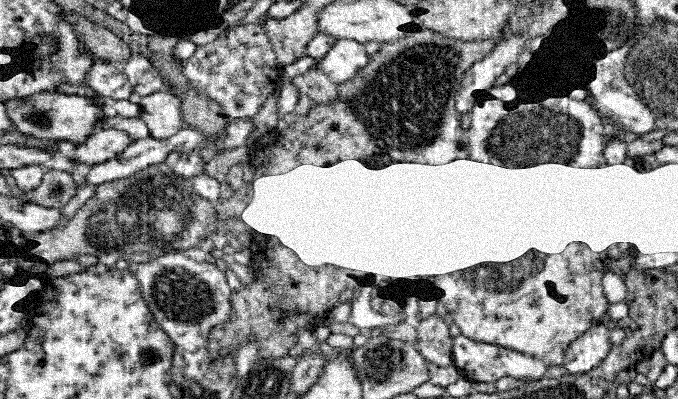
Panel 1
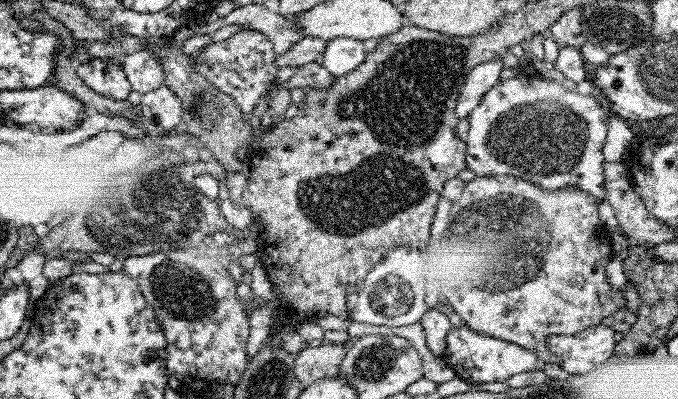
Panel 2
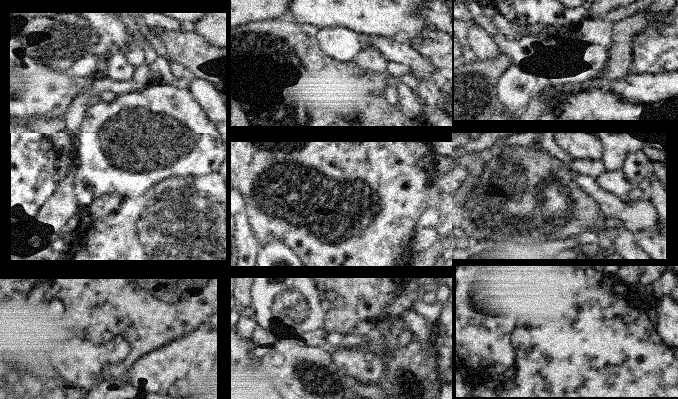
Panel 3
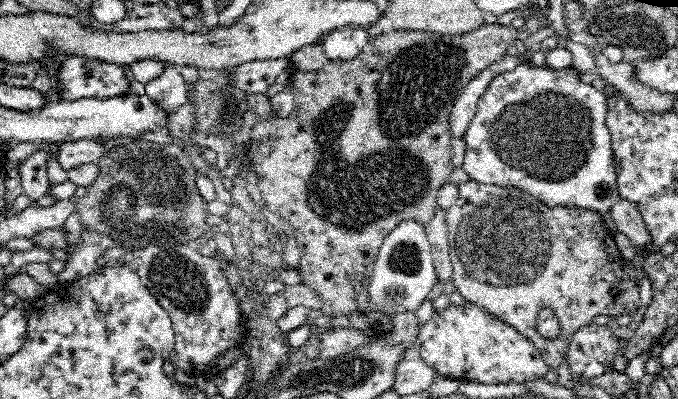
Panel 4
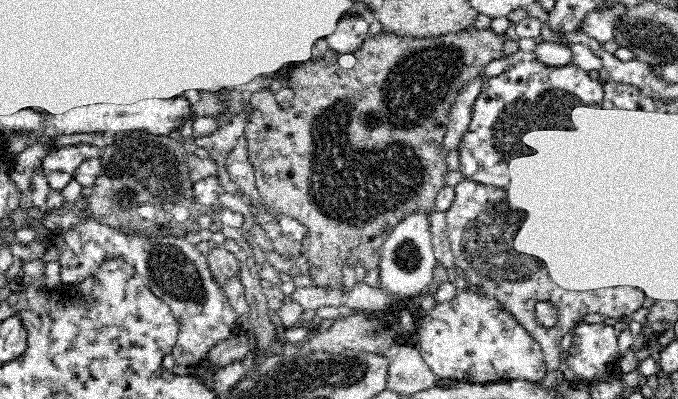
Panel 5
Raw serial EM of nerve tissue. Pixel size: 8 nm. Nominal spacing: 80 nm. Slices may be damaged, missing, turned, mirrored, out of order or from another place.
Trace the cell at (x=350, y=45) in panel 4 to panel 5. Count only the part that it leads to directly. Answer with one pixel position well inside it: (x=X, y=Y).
(x=348, y=35)

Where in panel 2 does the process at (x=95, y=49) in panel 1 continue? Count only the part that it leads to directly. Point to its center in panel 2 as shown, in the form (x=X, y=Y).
(x=77, y=20)

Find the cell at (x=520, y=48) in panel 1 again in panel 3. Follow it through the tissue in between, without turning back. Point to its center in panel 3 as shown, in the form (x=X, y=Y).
(x=204, y=93)

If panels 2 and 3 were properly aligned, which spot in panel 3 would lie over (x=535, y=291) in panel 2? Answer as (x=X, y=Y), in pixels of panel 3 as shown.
(x=133, y=303)

